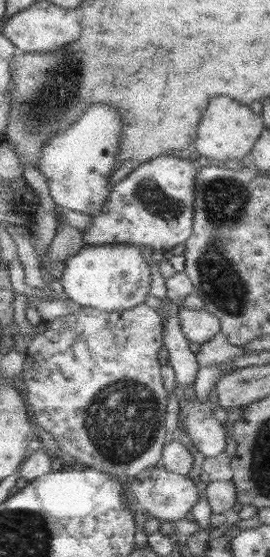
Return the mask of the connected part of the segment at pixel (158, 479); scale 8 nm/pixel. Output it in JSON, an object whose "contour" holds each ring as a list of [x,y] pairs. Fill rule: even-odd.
{"contour":[[[161,464],[145,470],[137,477],[127,480],[134,503],[154,517],[164,521],[175,521],[186,518],[200,502],[200,490],[196,482],[188,475],[178,474],[168,470]]]}

